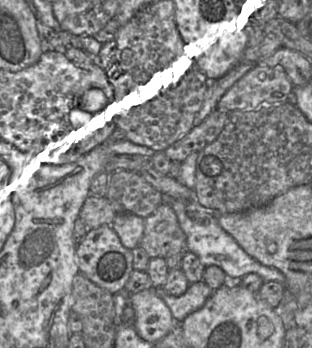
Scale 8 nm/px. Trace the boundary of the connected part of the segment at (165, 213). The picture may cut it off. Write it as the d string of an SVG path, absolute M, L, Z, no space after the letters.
M162 202L144 219L145 228L139 243L149 258L166 258L187 251L187 238L174 210Z

